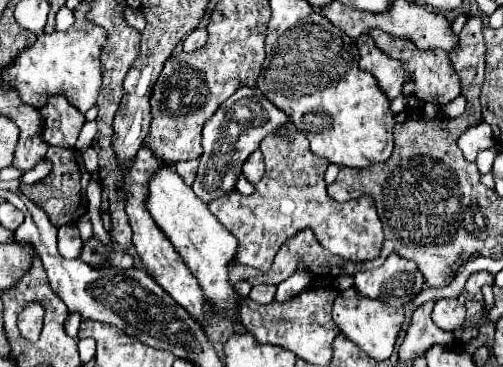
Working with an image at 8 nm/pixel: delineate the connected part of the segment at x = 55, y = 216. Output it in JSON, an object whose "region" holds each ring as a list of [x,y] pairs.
{"region":[[[50,147],[46,157],[54,163],[54,171],[52,175],[48,175],[44,181],[36,183],[36,185],[20,185],[20,191],[38,207],[42,207],[50,219],[50,223],[54,227],[62,227],[62,225],[74,225],[78,223],[78,219],[82,215],[86,215],[88,211],[88,203],[84,197],[86,185],[90,181],[88,171],[84,169],[82,163],[82,155],[76,149],[60,149],[60,147]]]}

